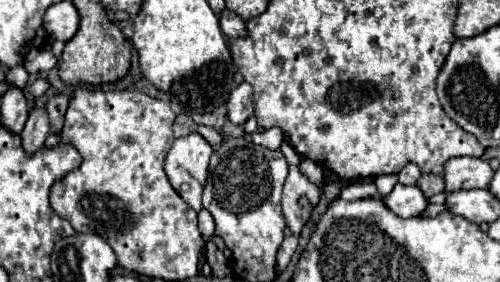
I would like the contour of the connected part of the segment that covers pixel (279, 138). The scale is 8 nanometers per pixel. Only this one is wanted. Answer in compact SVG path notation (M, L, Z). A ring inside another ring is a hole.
M269 128L267 132L246 134L246 140L251 140L255 144L261 144L269 150L279 150L283 142L283 132L279 128Z

